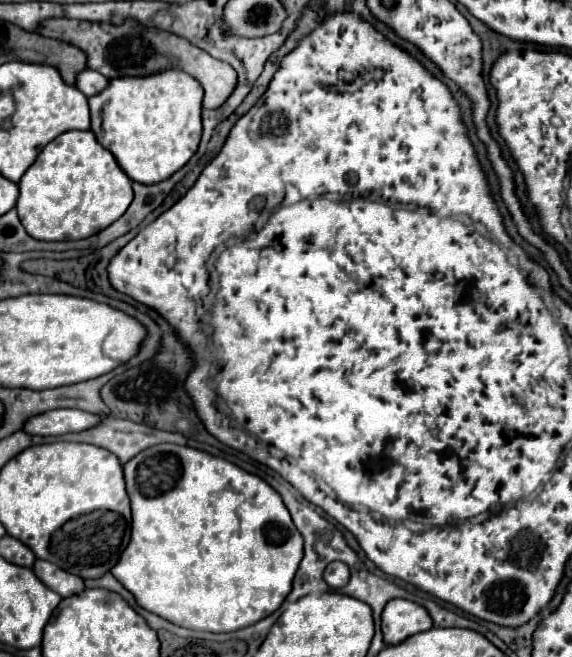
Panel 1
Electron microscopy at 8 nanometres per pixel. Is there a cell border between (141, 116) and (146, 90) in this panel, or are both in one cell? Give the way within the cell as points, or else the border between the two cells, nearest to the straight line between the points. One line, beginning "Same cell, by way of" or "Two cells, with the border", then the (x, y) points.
Same cell, by way of (140, 101)

